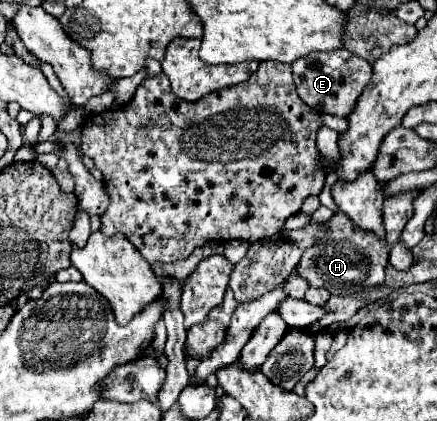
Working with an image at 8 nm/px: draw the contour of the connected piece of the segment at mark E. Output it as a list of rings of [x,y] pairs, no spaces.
[[[347,49],[327,51],[327,53],[311,53],[293,63],[293,77],[297,85],[297,93],[309,107],[319,113],[329,113],[337,117],[347,117],[367,83],[371,81],[371,65],[359,55],[349,53]]]

